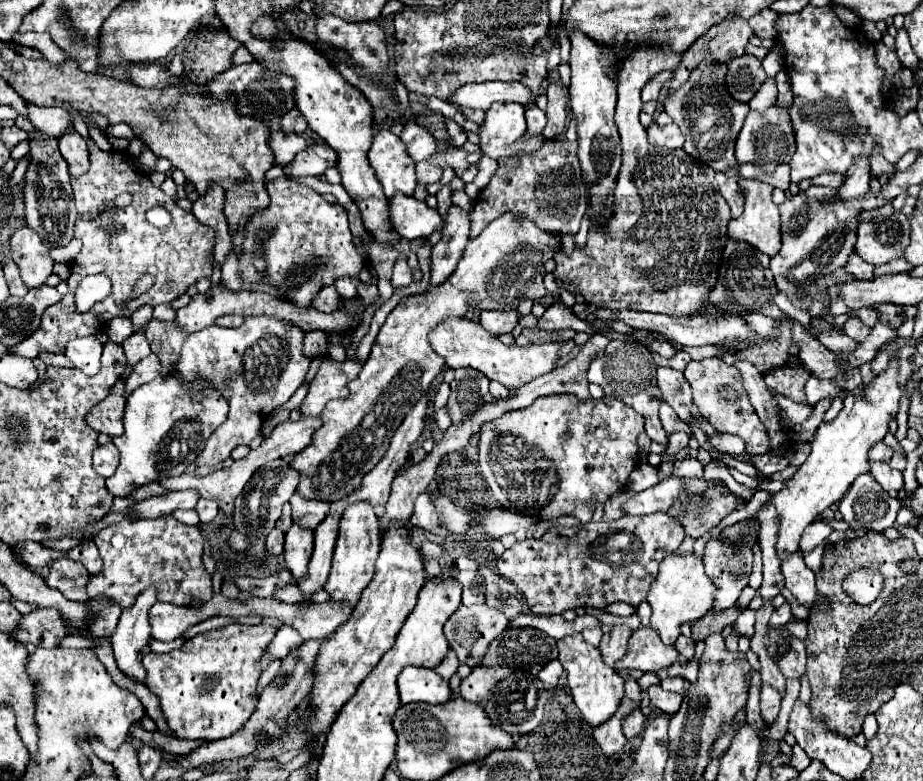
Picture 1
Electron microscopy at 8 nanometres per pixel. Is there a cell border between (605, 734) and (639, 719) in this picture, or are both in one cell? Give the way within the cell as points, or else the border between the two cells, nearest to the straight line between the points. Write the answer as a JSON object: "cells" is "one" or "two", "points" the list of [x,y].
{"cells":"two","points":[[629,743],[628,738],[623,734],[622,723],[627,712],[638,707]]}

